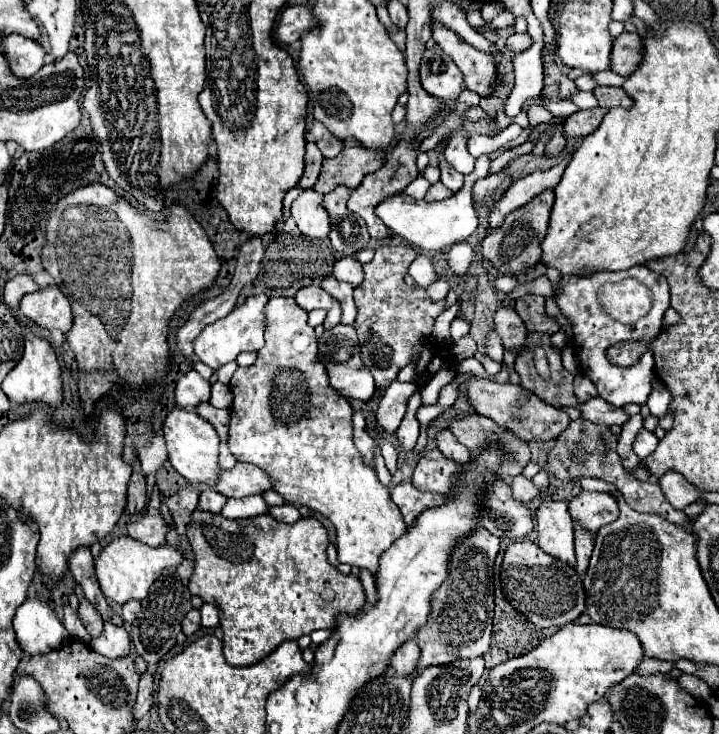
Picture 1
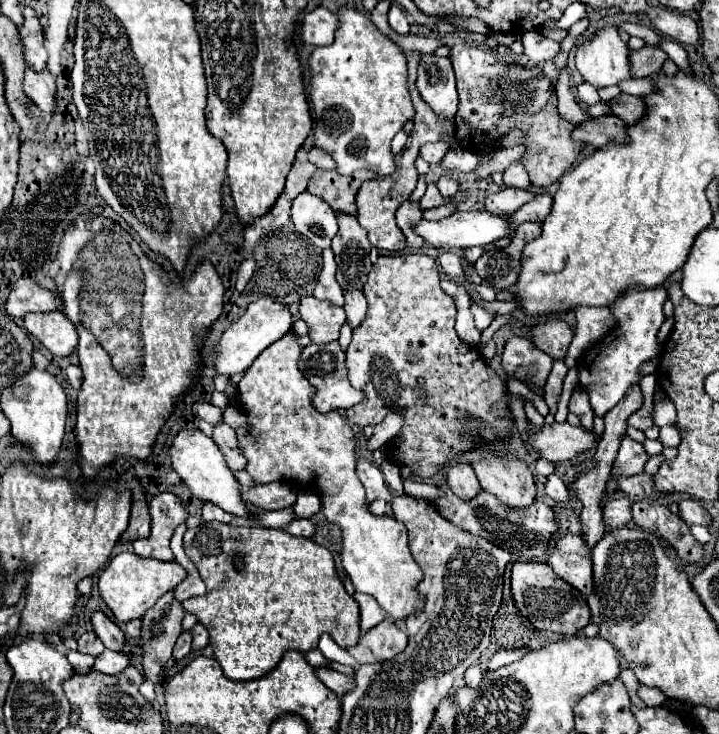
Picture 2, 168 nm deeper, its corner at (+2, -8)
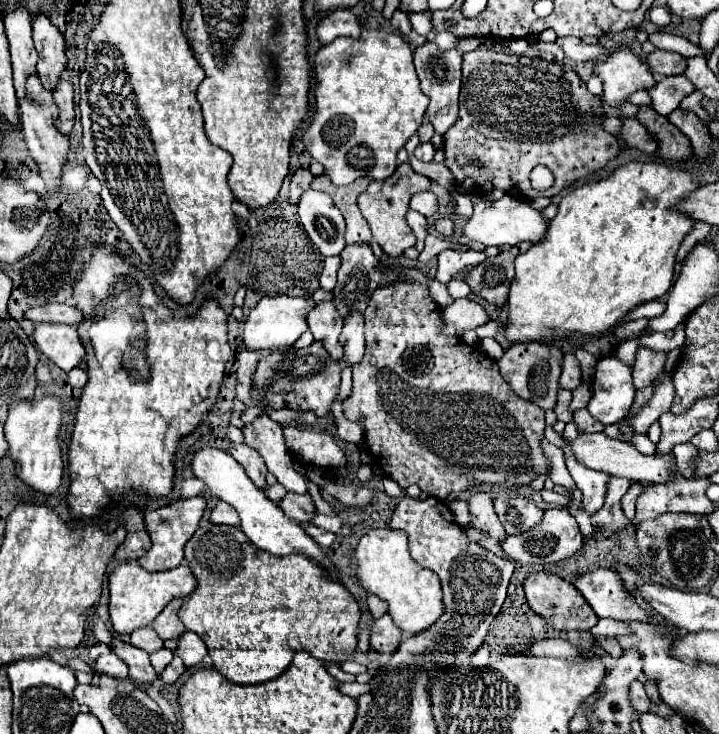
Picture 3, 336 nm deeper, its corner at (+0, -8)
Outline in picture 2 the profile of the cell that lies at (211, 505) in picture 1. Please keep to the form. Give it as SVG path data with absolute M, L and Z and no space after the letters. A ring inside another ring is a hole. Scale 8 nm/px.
M203 503L203 519L205 521L219 521L219 523L237 523L237 517L219 509L213 503Z

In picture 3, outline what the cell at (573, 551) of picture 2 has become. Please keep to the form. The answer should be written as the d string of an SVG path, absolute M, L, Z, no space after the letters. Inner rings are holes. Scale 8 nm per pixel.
M591 569L579 575L573 585L581 591L597 617L611 617L619 621L653 621L653 615L641 609L625 591L621 577L609 569Z

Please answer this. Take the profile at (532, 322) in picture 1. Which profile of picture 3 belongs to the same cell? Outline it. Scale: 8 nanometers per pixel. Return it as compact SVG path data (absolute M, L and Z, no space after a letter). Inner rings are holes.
M565 353L565 359L563 359L563 373L561 373L561 381L559 385L563 389L577 389L581 383L581 367L579 367L579 361L573 353Z

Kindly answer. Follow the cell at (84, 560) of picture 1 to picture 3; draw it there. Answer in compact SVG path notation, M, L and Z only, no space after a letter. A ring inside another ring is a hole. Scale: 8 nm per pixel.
M113 639L113 653L129 665L129 677L135 683L149 687L159 679L159 675L155 673L155 669L149 663L149 653L145 653L143 649L137 649L131 643Z

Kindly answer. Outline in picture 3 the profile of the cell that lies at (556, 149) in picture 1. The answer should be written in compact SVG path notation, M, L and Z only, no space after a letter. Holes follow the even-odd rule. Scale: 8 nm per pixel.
M485 45L477 51L465 53L463 59L463 81L459 97L459 117L453 127L443 135L445 167L453 173L459 189L467 195L485 195L493 189L505 191L505 195L521 197L531 201L535 197L555 197L565 187L579 179L603 169L611 159L621 153L619 141L607 133L601 125L605 109L601 97L589 93L585 81L571 67L557 65L539 57L517 57L501 51L491 51ZM455 155L473 155L483 167L459 167ZM535 165L545 165L555 175L555 185L547 191L535 191L529 183L529 173Z

